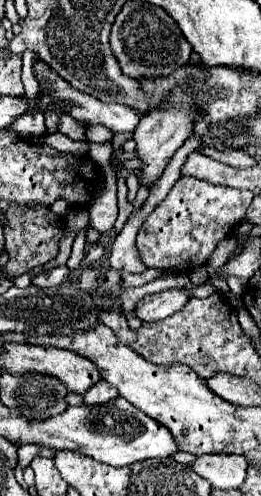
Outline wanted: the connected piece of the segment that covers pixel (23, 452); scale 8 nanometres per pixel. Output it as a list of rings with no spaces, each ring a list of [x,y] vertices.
[[[23,445],[18,447],[18,463],[21,469],[25,469],[37,456],[41,447],[38,445]]]

